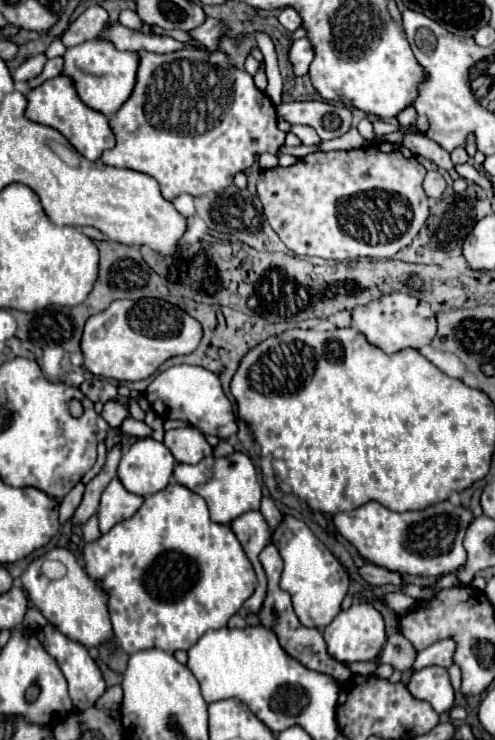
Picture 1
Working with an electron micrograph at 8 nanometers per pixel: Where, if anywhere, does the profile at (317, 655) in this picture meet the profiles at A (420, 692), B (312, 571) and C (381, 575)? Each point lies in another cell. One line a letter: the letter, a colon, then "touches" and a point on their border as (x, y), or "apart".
A: apart
B: touches (288, 592)
C: apart

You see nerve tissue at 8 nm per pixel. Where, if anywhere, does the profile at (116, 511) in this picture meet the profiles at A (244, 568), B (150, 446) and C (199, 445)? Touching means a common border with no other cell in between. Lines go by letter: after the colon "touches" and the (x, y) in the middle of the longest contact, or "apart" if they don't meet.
A: touches (127, 518)
B: touches (128, 490)
C: apart

